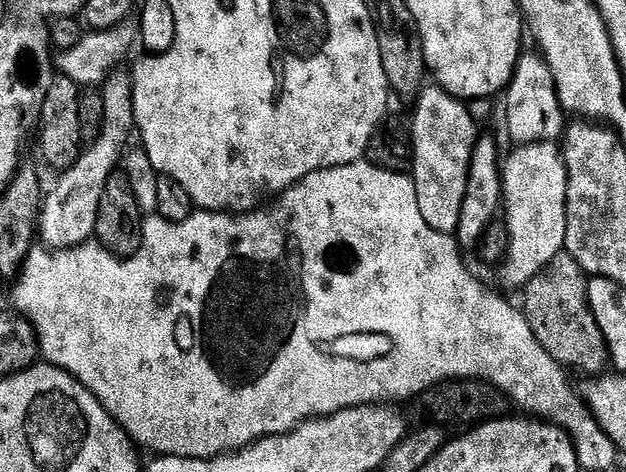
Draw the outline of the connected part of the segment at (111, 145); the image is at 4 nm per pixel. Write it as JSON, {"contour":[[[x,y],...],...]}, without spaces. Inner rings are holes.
{"contour":[[[128,72],[112,73],[100,86],[103,99],[103,123],[99,139],[82,152],[81,158],[70,169],[64,170],[54,187],[53,193],[46,192],[43,197],[39,218],[39,237],[44,248],[50,251],[74,249],[83,245],[97,232],[99,220],[99,199],[103,199],[103,187],[107,179],[118,172],[123,161],[123,154],[130,144],[129,132],[134,132],[133,124],[133,78]]]}

